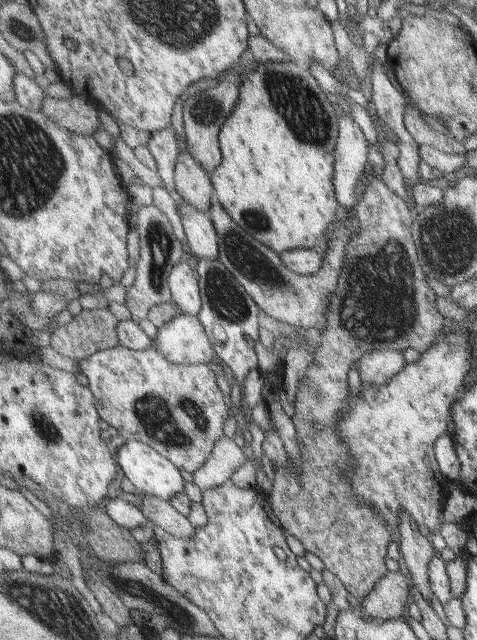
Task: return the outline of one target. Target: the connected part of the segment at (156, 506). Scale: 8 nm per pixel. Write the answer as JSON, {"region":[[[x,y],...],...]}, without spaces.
{"region":[[[139,495],[141,503],[137,507],[147,516],[148,521],[183,539],[194,536],[195,526],[187,516],[183,516],[171,506],[170,501],[165,501],[156,495]]]}

